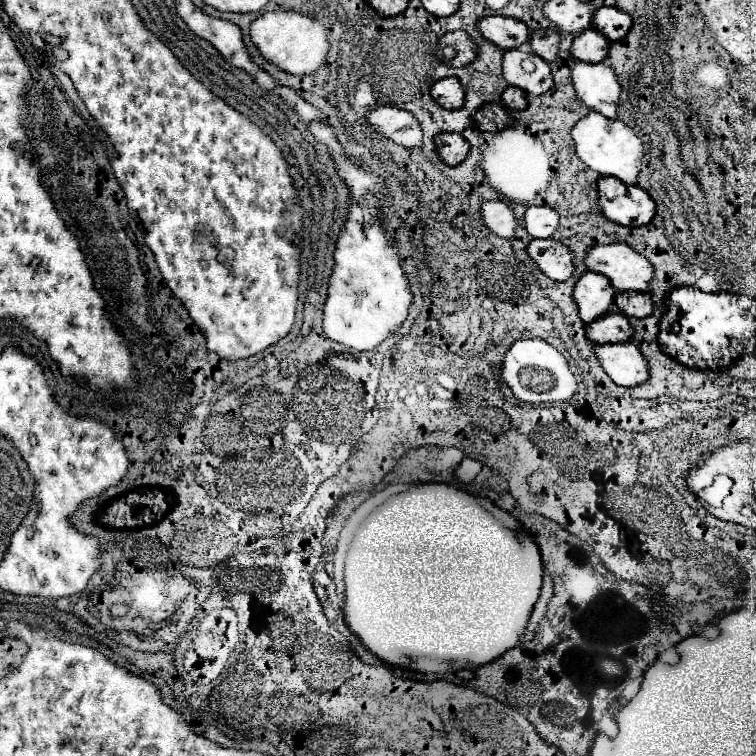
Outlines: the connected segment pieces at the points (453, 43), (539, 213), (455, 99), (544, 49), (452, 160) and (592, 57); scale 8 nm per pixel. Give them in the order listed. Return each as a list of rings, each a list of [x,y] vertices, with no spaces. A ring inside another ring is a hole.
[[[464,31],[446,33],[446,35],[440,39],[440,45],[442,45],[442,49],[444,49],[444,47],[452,47],[452,49],[456,51],[456,57],[450,59],[450,65],[452,65],[452,67],[468,65],[468,63],[472,63],[472,61],[478,57],[478,47],[476,47],[476,43],[474,43]]]
[[[548,205],[528,207],[524,217],[526,231],[536,239],[548,239],[560,225],[560,213]]]
[[[446,77],[432,85],[432,97],[446,109],[462,109],[466,103],[464,87],[456,77]]]
[[[536,29],[530,37],[532,53],[540,55],[544,61],[554,61],[560,51],[560,33],[554,29]]]
[[[440,133],[436,139],[440,159],[446,161],[448,165],[458,165],[466,159],[470,147],[468,141],[464,139],[462,133]]]
[[[590,27],[588,31],[582,31],[572,47],[570,47],[572,55],[580,61],[586,61],[586,63],[600,63],[608,57],[608,51],[610,51],[610,41],[594,27]]]

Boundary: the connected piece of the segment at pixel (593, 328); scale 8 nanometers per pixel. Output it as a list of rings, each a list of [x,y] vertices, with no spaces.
[[[608,313],[604,319],[596,319],[596,323],[588,323],[588,339],[592,343],[628,343],[634,337],[634,327],[630,319],[622,313]]]

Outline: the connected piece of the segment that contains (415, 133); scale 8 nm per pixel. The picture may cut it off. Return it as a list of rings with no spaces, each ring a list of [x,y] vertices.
[[[394,105],[378,107],[378,111],[372,111],[368,117],[368,123],[376,131],[384,133],[388,139],[404,147],[416,147],[422,143],[422,137],[424,137],[416,115]]]

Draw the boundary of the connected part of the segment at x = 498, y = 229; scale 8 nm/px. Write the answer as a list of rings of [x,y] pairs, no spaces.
[[[492,199],[482,203],[482,217],[484,223],[492,229],[492,233],[500,237],[512,237],[518,229],[518,219],[514,207],[504,199]]]

